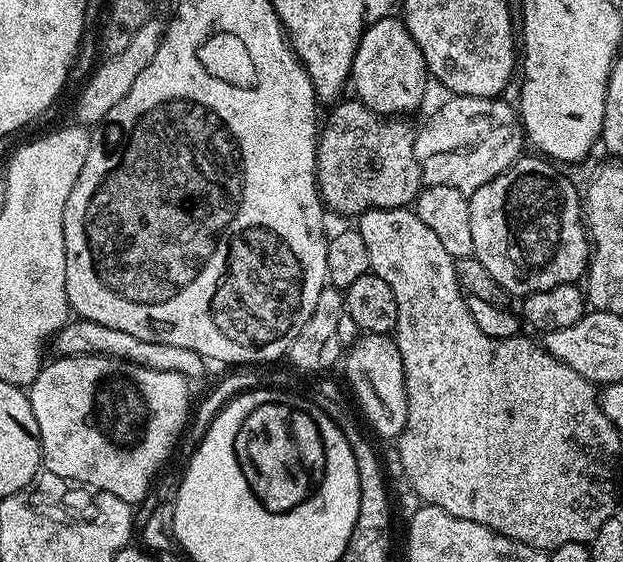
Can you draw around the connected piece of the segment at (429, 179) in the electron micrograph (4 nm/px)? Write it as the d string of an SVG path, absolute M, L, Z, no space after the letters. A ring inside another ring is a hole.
M451 95L449 99L442 102L442 109L436 115L429 117L425 121L426 125L423 128L417 129L414 137L414 153L416 154L416 162L422 171L422 183L426 186L452 186L456 190L467 194L480 190L480 186L484 186L488 182L492 182L492 178L496 178L504 170L508 170L508 166L512 166L519 156L523 155L524 148L524 129L519 113L516 111L513 103L505 104L505 99L502 98L472 98L471 96L456 96Z

